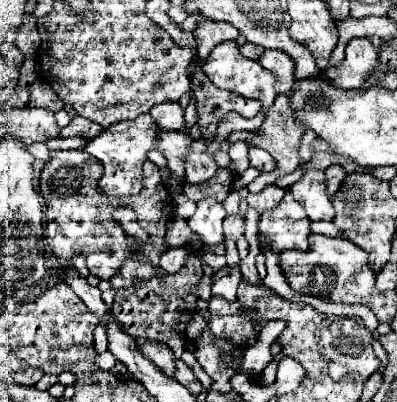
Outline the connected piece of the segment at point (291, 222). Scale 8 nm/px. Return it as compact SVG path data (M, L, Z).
M287 192L281 204L269 212L261 214L259 230L273 242L273 248L283 250L307 250L309 248L309 228L311 220L307 218L303 206L293 200L293 196Z

